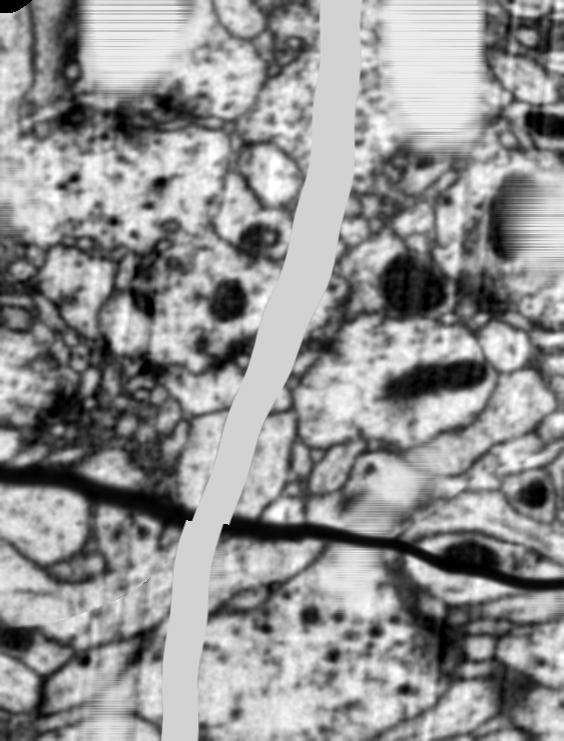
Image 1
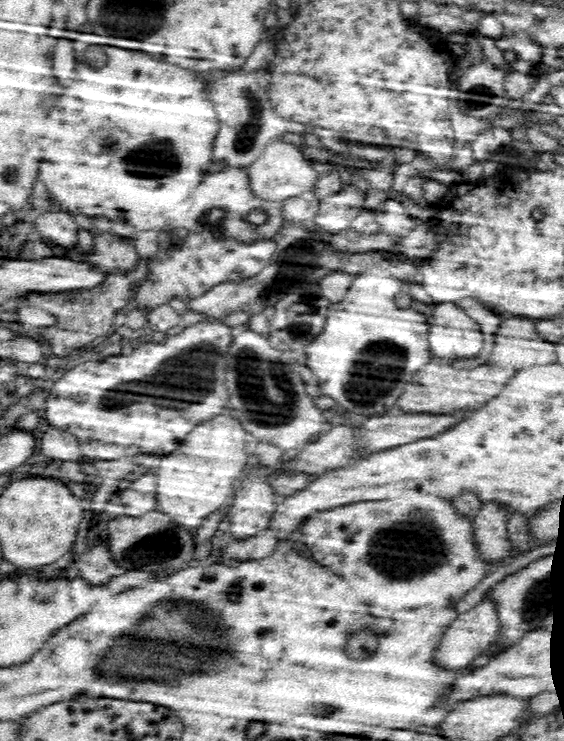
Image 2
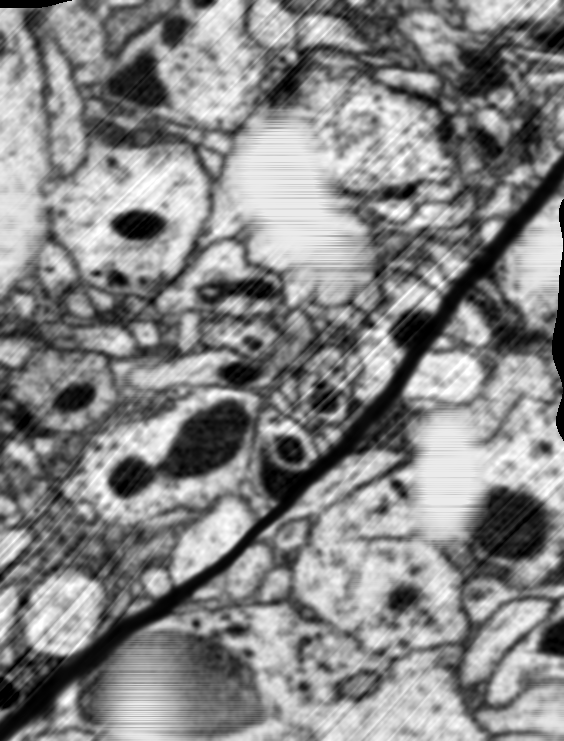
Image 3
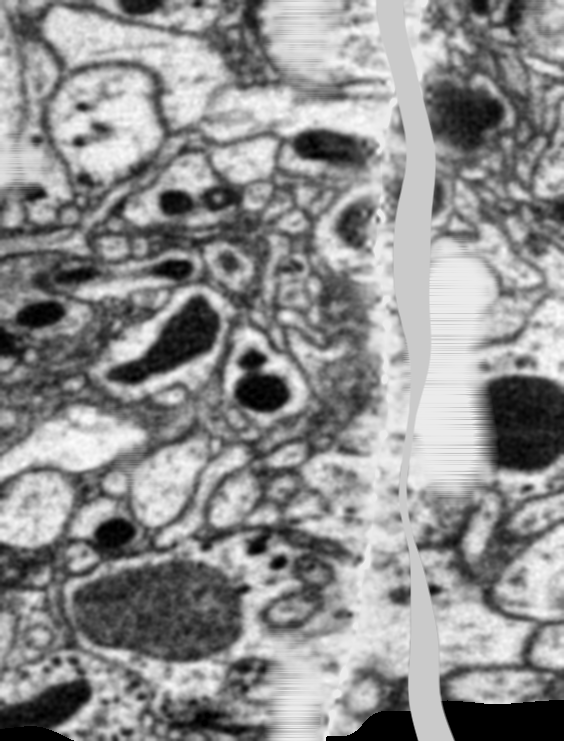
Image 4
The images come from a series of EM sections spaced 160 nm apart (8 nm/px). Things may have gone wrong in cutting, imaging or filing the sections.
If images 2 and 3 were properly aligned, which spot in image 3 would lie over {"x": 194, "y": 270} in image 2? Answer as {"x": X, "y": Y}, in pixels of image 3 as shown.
{"x": 201, "y": 337}

